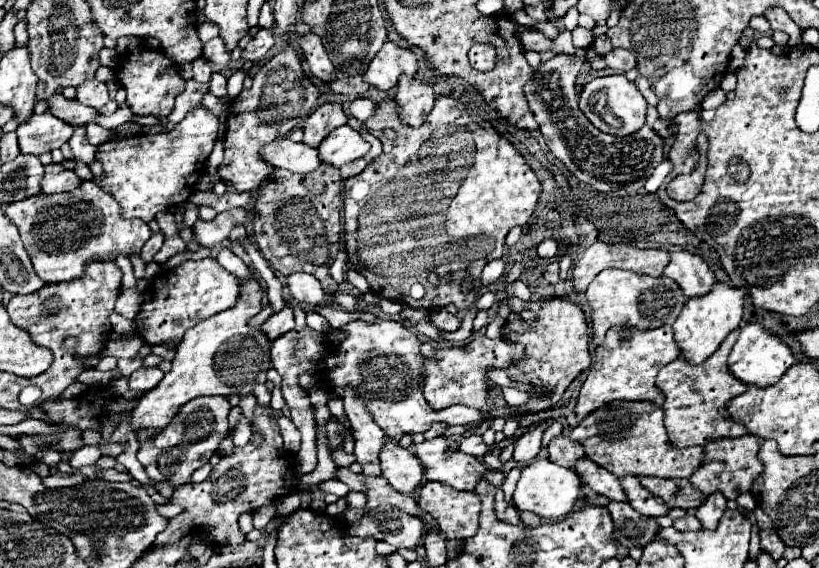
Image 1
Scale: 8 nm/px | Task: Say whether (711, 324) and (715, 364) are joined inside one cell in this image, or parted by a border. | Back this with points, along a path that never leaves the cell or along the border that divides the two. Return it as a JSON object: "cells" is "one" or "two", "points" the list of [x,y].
{"cells":"two","points":[[680,355],[694,365],[702,364],[711,354],[718,350],[718,347],[724,342],[730,331],[737,329],[741,324]]}

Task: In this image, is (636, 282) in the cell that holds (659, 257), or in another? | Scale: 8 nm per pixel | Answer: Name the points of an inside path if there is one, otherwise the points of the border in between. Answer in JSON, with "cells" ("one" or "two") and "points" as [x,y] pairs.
{"cells":"two","points":[[585,292],[588,285],[594,280],[594,277],[604,269],[625,269],[634,271],[634,273],[653,275],[654,277],[659,277],[663,274]]}

